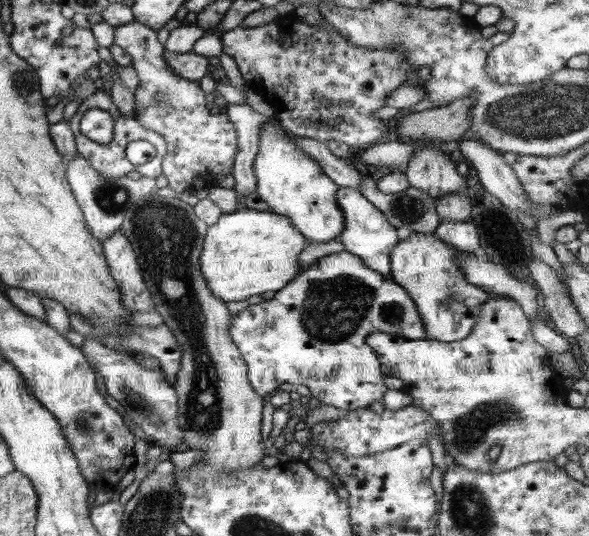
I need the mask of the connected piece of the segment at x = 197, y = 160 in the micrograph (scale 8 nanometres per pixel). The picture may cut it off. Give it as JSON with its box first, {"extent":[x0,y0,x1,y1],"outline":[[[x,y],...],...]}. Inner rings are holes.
{"extent":[114,20,237,193],"outline":[[[133,20],[128,24],[114,27],[114,44],[122,47],[131,57],[131,67],[135,69],[140,82],[134,90],[136,109],[134,113],[142,121],[143,127],[159,133],[167,143],[167,155],[162,161],[162,175],[168,179],[168,187],[174,193],[188,191],[194,193],[193,180],[201,177],[213,187],[217,183],[216,176],[231,172],[234,157],[237,153],[237,131],[234,123],[229,121],[225,109],[215,110],[211,96],[201,90],[200,81],[191,81],[181,77],[173,68],[169,67],[163,52],[166,47],[157,40],[157,32],[140,21]]]}

